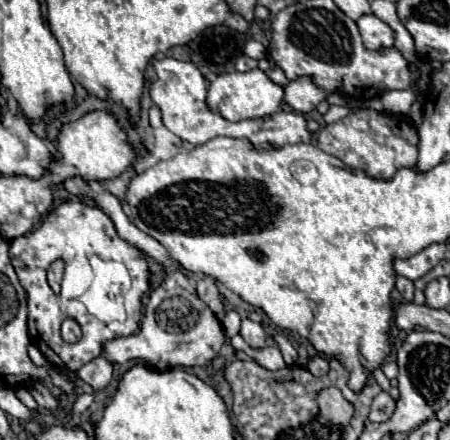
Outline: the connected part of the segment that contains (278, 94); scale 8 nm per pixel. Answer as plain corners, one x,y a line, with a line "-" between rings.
253,69
245,73
239,73
239,71
223,73
209,85
209,91
207,91
209,109
225,117
227,121
243,121
243,119
275,115
277,111
281,111
283,97
285,97
283,87
275,85
261,69

